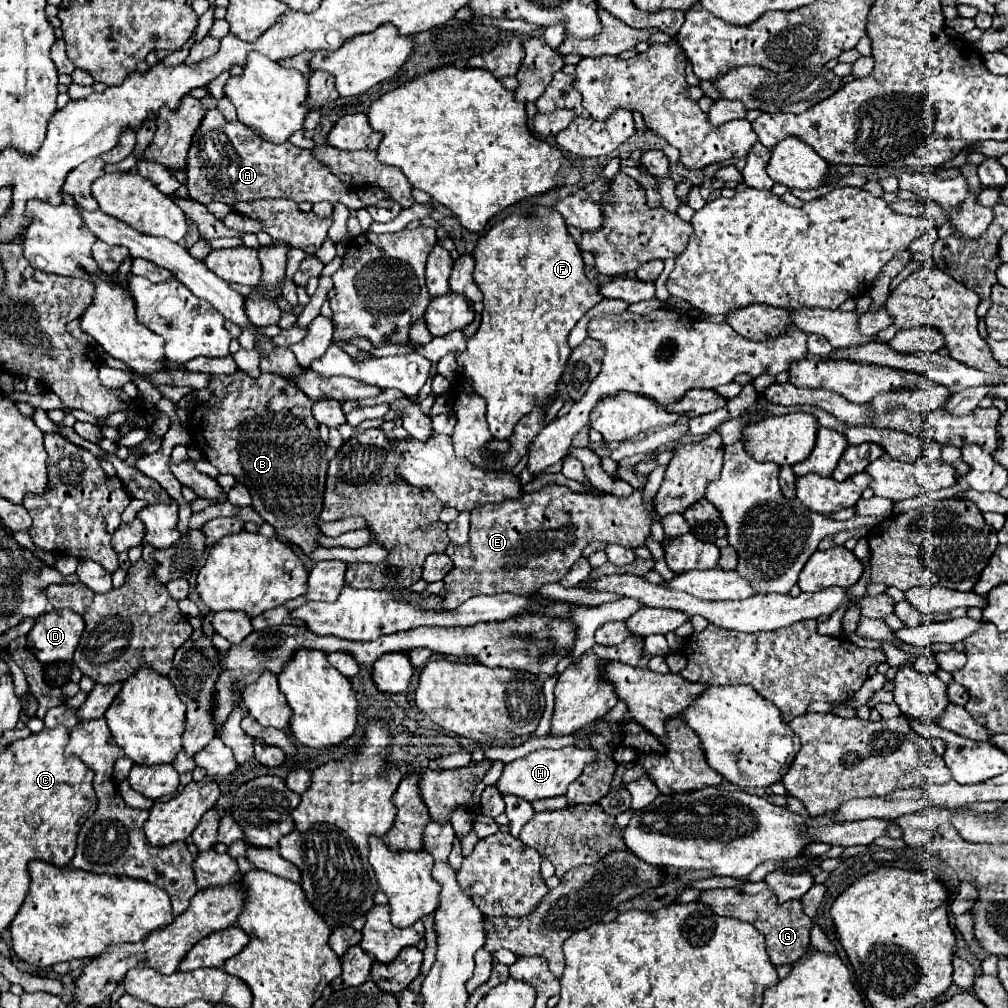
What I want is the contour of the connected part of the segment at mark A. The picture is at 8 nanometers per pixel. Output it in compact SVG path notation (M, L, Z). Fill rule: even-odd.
M207 109L197 133L193 135L191 147L189 147L189 157L187 157L187 187L189 195L193 201L199 201L203 205L209 205L211 201L221 201L227 205L235 205L237 201L253 201L253 199L263 199L263 197L287 197L293 199L295 203L309 201L309 203L319 203L319 201L329 201L331 205L343 203L349 209L365 209L363 201L357 197L353 189L349 189L345 183L341 183L329 169L317 161L309 149L295 147L291 143L279 143L273 145L269 141L261 141L249 127L245 127L239 121L227 123L223 115L217 109ZM225 133L225 143L221 143L219 135Z

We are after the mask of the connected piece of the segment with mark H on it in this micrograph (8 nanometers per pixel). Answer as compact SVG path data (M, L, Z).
M567 745L561 749L539 749L521 759L515 759L513 763L507 763L501 779L497 781L497 789L501 793L519 795L525 801L537 801L537 799L565 795L567 787L579 777L579 773L583 773L585 765L591 765L595 759L597 759L597 749L593 749L593 747L581 749L577 745Z

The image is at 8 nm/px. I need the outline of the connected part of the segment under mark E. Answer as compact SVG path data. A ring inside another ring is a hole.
M545 485L517 499L473 509L469 541L465 545L449 543L445 549L455 567L445 575L449 593L445 595L443 607L457 609L459 603L471 597L505 591L533 595L543 583L563 579L591 541L617 543L629 549L643 547L657 515L653 511L655 497L645 503L643 491L643 487L635 489L629 497L611 493L581 495L565 485Z

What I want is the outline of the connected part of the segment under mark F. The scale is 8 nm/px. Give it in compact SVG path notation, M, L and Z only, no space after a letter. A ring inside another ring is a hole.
M531 205L527 209L523 209L521 213L513 213L501 221L497 221L475 245L475 251L473 251L473 259L475 259L475 271L473 271L473 279L475 283L479 285L481 293L483 293L483 319L481 319L481 325L479 329L475 331L473 337L467 339L467 349L457 357L457 365L459 365L459 373L463 377L469 377L473 381L473 389L475 393L479 393L485 401L487 401L487 423L491 427L491 433L495 439L507 439L511 433L513 433L513 427L515 423L533 409L535 403L543 403L543 401L549 401L551 397L555 397L555 391L557 391L557 381L561 379L561 373L563 373L563 367L571 355L571 349L567 345L567 337L571 333L571 329L575 327L575 323L585 315L587 309L595 307L597 303L603 301L599 289L585 277L585 263L583 263L583 257L581 257L581 251L577 247L577 243L573 241L573 237L567 233L567 225L563 221L563 217L553 209L553 207L543 207L543 205Z

